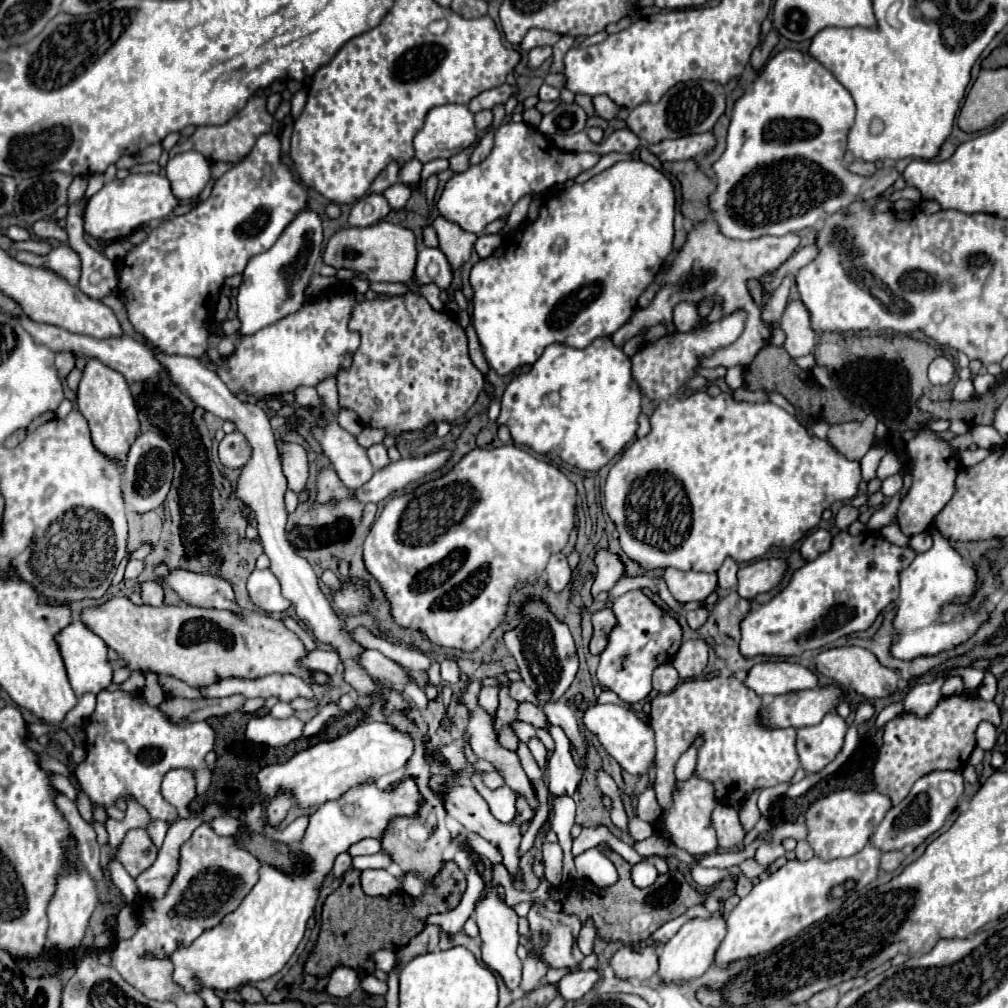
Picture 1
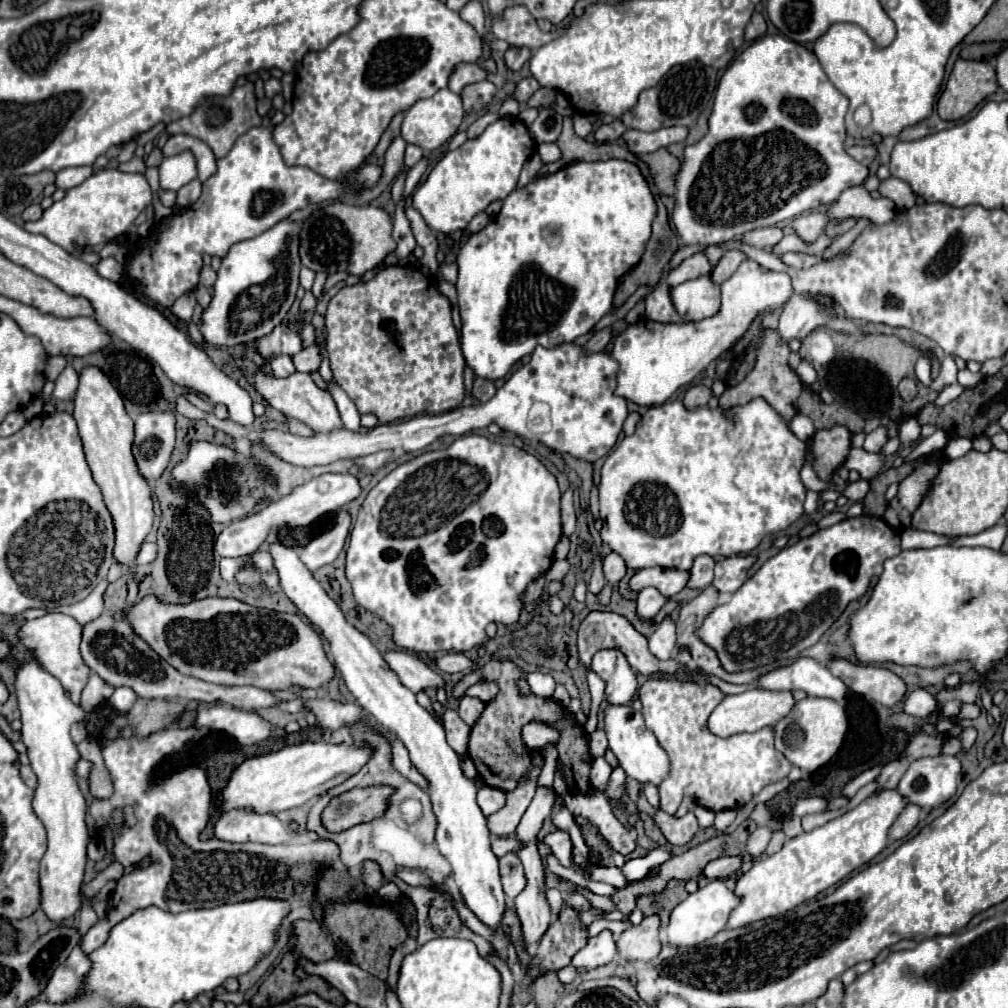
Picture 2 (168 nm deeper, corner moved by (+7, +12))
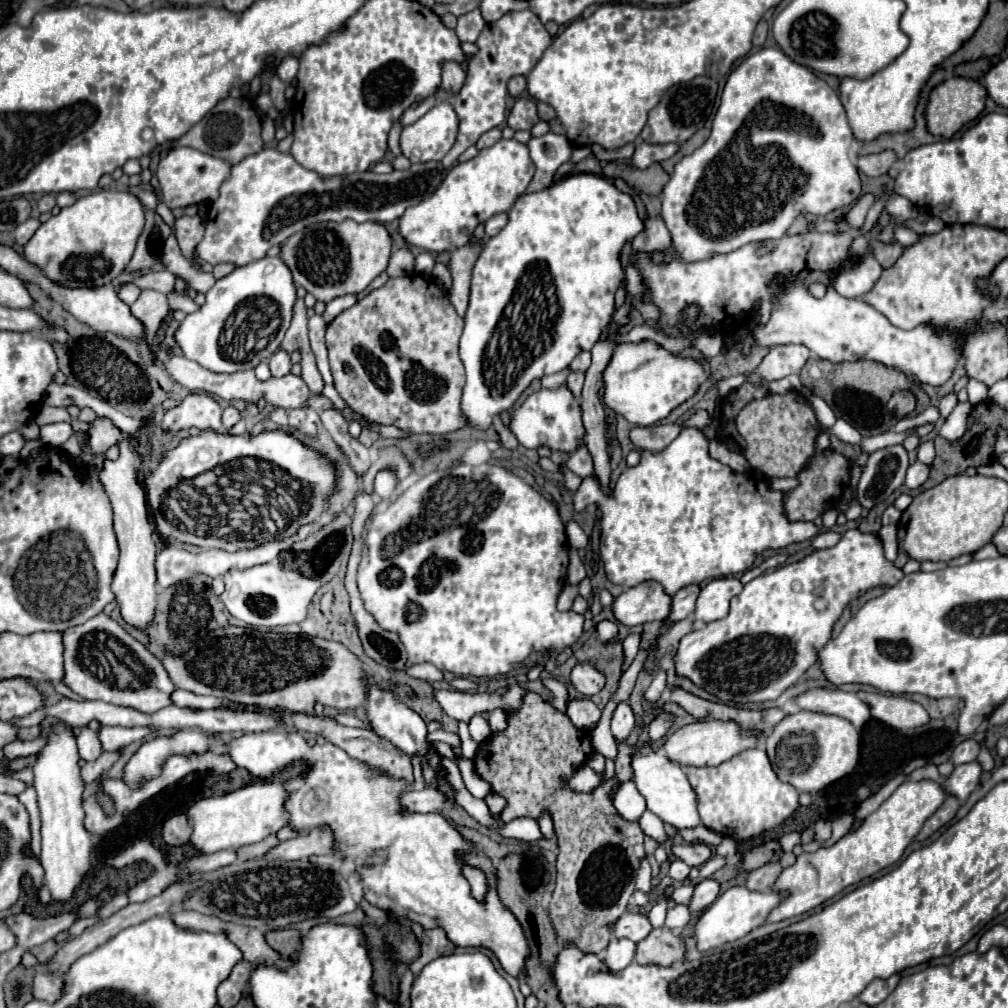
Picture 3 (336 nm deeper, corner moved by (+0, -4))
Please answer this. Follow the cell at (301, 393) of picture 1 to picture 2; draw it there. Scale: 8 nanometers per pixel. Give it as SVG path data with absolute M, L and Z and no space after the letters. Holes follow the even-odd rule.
M279 354L271 360L271 370L275 376L289 376L295 372L295 366L287 354Z

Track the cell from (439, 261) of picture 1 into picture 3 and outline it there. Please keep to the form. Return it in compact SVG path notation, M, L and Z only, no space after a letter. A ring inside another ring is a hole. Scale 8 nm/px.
M422 252L416 256L416 274L430 276L434 268L434 256L430 252Z

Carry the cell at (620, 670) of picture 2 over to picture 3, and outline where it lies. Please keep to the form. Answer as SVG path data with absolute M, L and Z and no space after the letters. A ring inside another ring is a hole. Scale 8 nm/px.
M620 702L612 714L612 734L614 738L620 742L624 738L628 738L628 734L632 732L636 720L634 720L634 712L632 706L628 702Z

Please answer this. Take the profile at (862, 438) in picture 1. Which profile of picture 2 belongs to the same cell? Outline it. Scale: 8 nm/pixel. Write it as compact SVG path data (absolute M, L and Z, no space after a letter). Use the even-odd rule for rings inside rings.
M841 426L831 430L817 430L807 446L813 454L815 474L821 480L829 480L851 450L851 432Z

